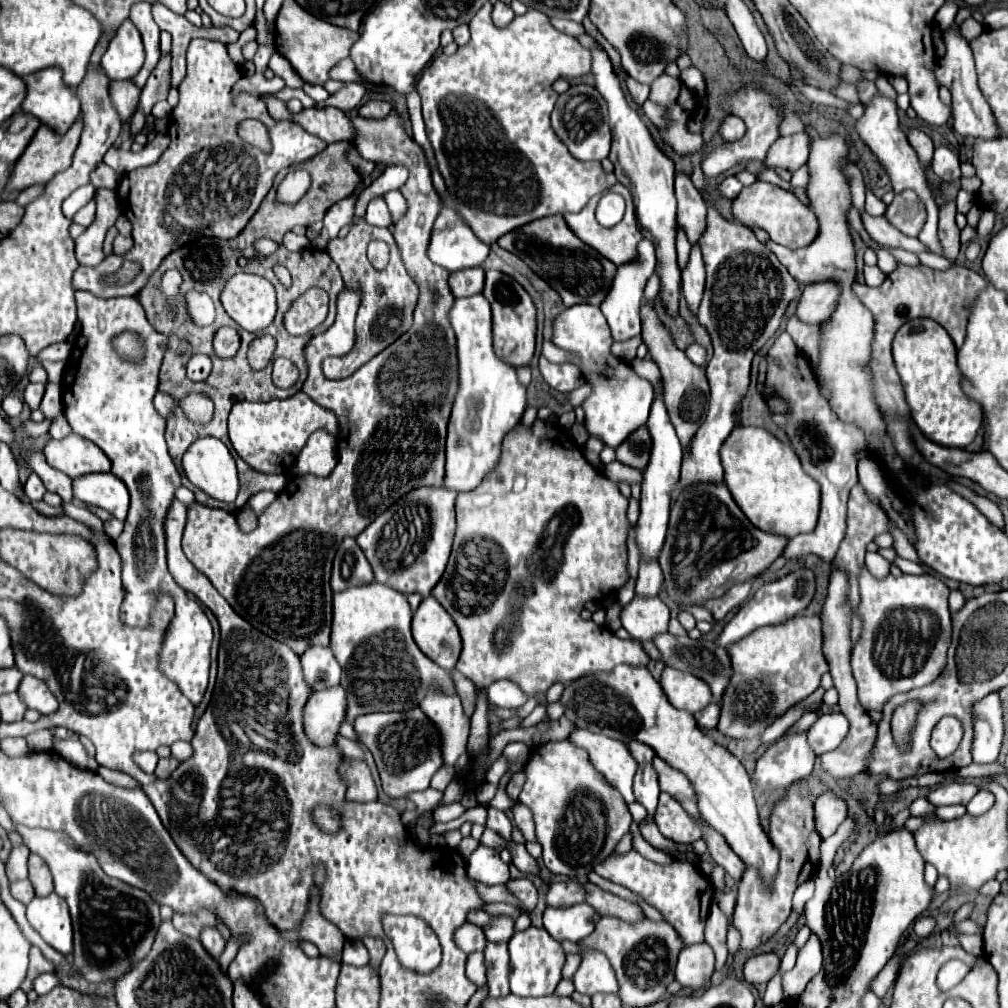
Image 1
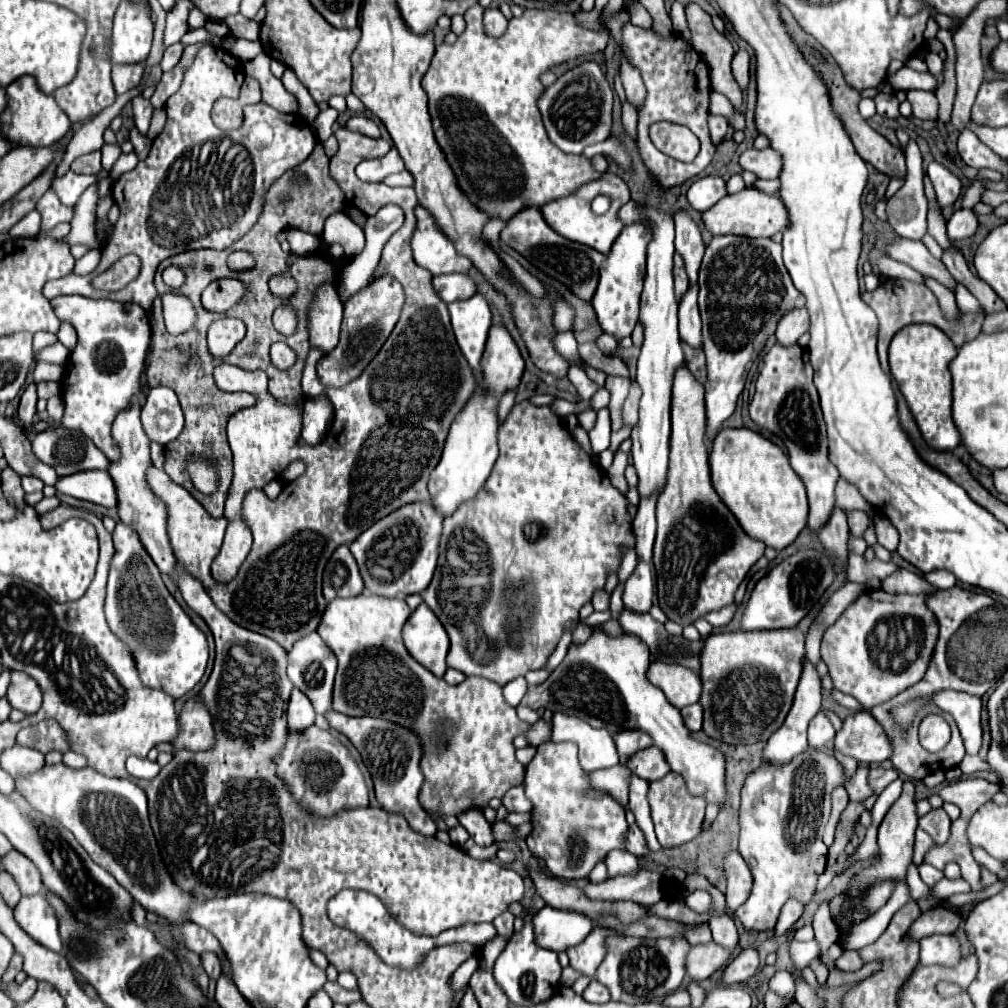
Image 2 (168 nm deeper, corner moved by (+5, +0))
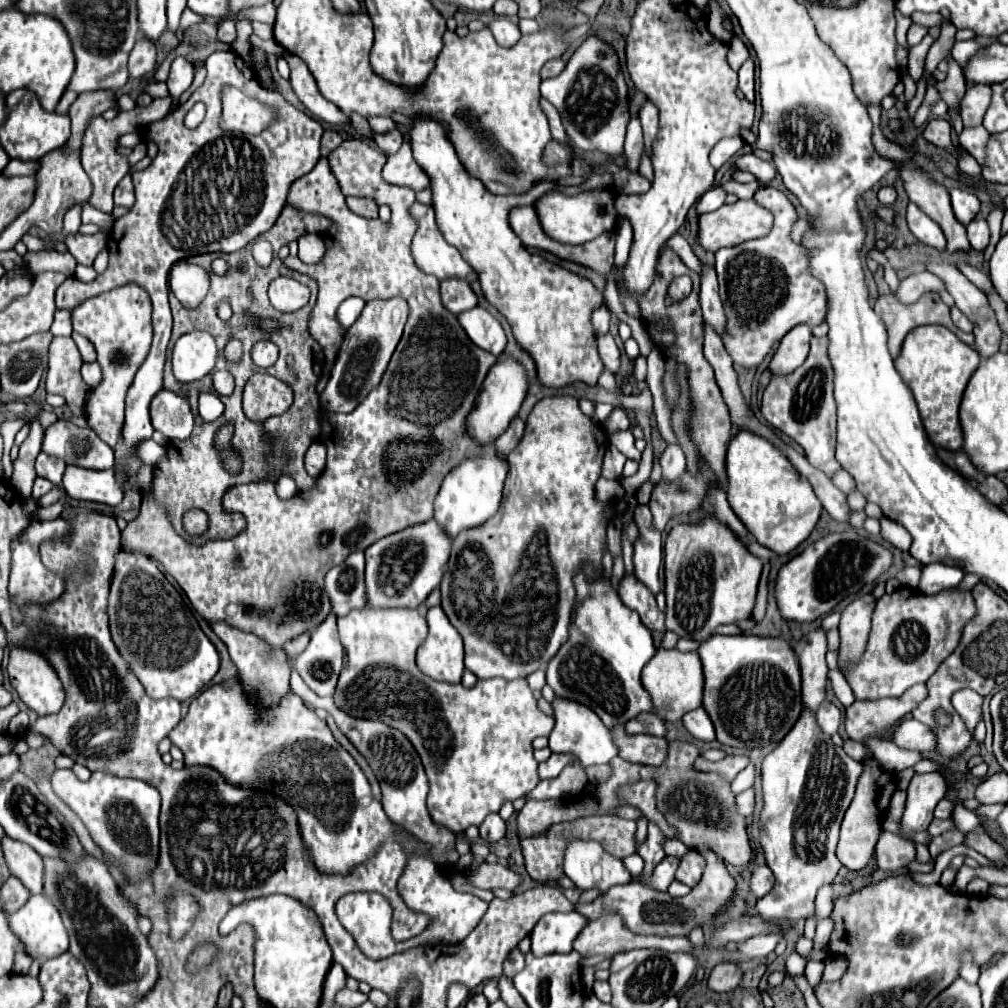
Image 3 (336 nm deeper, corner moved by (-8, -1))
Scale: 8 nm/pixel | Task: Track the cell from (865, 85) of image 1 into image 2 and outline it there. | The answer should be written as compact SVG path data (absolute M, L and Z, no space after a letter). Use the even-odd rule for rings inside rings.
M879 93L875 99L877 105L877 113L881 117L899 117L899 101L895 95L887 95L887 93Z

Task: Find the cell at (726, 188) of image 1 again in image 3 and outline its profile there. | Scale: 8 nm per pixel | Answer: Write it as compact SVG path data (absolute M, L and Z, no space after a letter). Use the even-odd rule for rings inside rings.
M712 188L710 192L706 192L698 204L696 204L696 212L698 214L706 214L706 212L714 212L718 210L726 200L726 192L722 188Z

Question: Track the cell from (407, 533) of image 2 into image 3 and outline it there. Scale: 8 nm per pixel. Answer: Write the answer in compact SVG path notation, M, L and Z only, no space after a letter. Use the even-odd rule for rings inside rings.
M430 520L386 536L366 550L366 600L372 608L418 608L440 586L450 556L450 540Z

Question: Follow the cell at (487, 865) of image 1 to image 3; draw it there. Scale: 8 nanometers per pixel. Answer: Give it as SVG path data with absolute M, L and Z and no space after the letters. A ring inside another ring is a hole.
M488 814L480 824L480 838L488 844L498 842L506 834L506 822L498 814Z

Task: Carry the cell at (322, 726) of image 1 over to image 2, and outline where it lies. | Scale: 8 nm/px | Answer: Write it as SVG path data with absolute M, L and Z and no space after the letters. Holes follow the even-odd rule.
M293 689L293 693L291 693L287 715L289 715L287 719L289 719L291 733L301 733L315 723L315 709L313 709L309 697L299 689Z

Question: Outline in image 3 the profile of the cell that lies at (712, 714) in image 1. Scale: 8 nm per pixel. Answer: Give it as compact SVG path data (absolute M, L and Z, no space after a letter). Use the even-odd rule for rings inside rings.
M698 708L698 710L692 710L688 712L684 718L682 718L686 730L696 738L696 740L702 740L702 742L712 742L716 740L714 736L714 726L706 714L704 708Z

